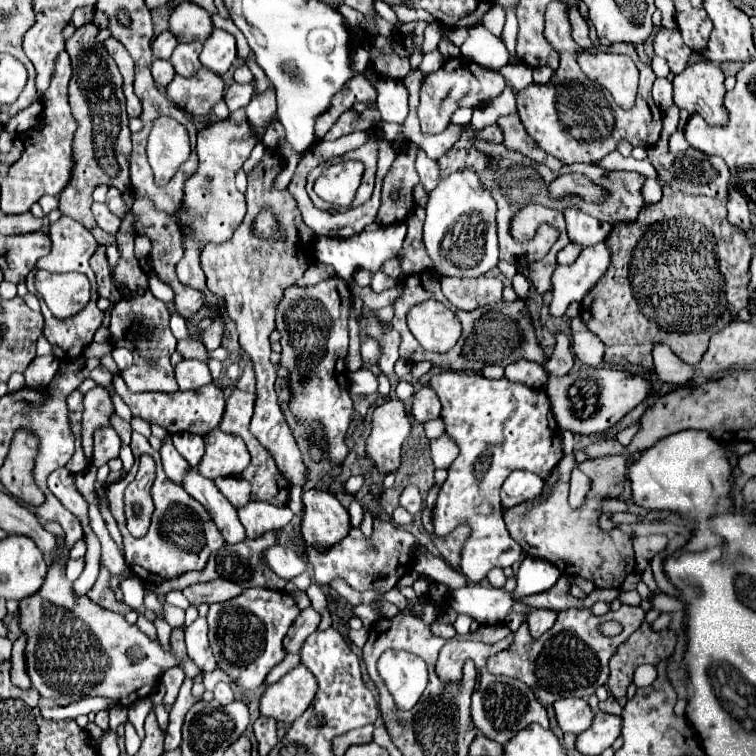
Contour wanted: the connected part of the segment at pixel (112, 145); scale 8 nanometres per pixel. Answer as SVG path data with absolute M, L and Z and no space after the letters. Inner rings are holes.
M88 22L76 28L72 38L66 40L66 52L72 58L72 80L70 80L70 106L72 114L78 120L78 132L74 138L74 172L70 184L60 194L60 212L72 220L84 224L98 244L108 246L116 244L116 238L98 228L92 216L92 192L100 184L116 186L122 192L130 190L130 128L126 100L122 92L122 74L114 64L114 58L106 52L102 44L96 42L98 26Z

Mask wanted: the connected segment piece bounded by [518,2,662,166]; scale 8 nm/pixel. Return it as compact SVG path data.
M552 2L546 8L546 26L544 34L550 46L558 52L560 66L554 72L552 80L548 84L532 84L518 92L518 114L522 118L522 124L526 132L534 138L538 148L542 148L546 154L556 156L564 166L574 162L600 162L606 154L616 150L616 144L620 140L628 140L632 146L650 148L658 142L660 130L662 130L662 112L652 102L652 82L656 80L650 66L644 66L638 60L638 94L634 110L624 110L618 104L614 104L614 98L610 92L606 92L598 82L588 80L578 62L578 44L570 36L570 24L568 24L568 10L562 2Z

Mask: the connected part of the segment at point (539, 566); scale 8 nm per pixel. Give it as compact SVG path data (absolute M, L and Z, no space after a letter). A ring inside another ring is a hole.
M524 558L520 566L524 568L524 596L552 588L560 578L558 568L554 568L554 564L550 564L548 560Z

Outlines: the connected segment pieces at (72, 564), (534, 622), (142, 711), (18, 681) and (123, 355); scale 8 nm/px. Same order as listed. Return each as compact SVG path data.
M84 558L81 559L69 559L67 564L66 564L66 570L65 570L65 574L66 574L66 578L71 581L74 582L82 573L84 566L85 566L85 562L84 562Z
M534 608L534 610L528 614L528 626L530 626L530 634L532 634L534 638L540 638L554 622L556 622L556 612L554 612L554 610Z
M142 698L128 708L128 720L134 724L136 732L142 739L145 737L144 722L150 710L152 710L152 700L150 698Z
M20 636L16 642L14 642L14 648L12 648L12 658L10 658L10 664L12 664L12 684L14 686L20 686L24 690L30 688L30 678L26 674L26 660L24 660L24 646L26 646L26 636Z
M114 348L112 358L114 358L114 362L118 364L120 370L124 370L126 366L132 364L132 352L128 348Z

